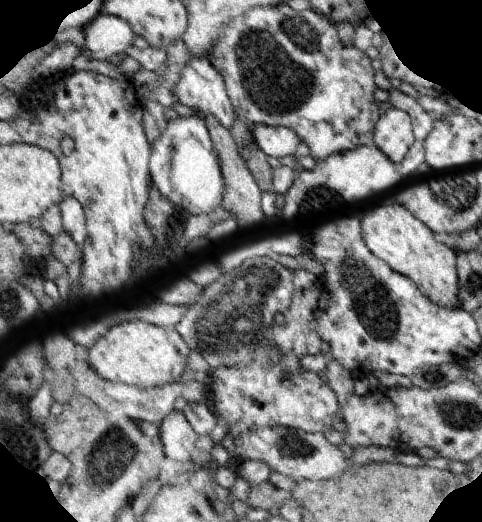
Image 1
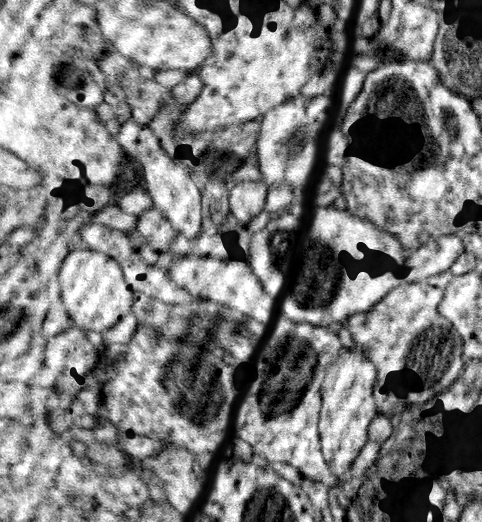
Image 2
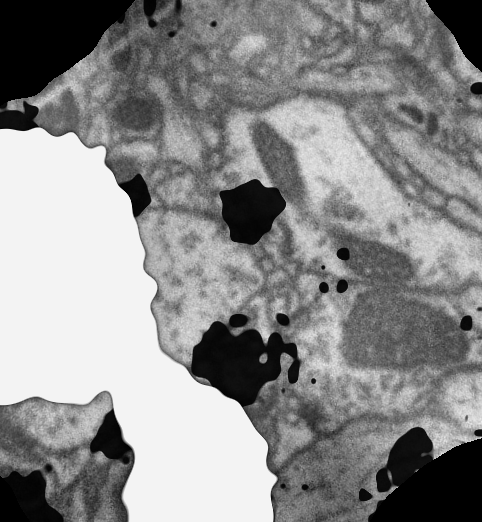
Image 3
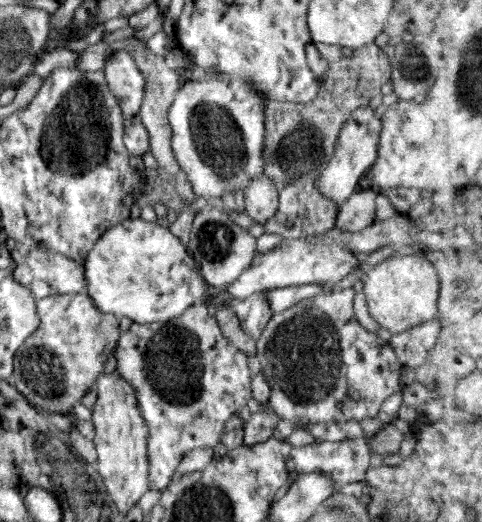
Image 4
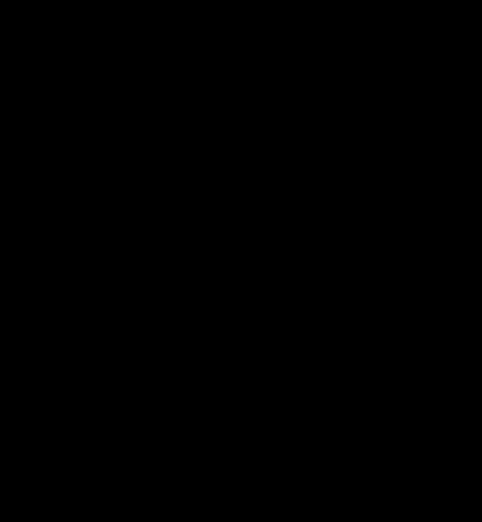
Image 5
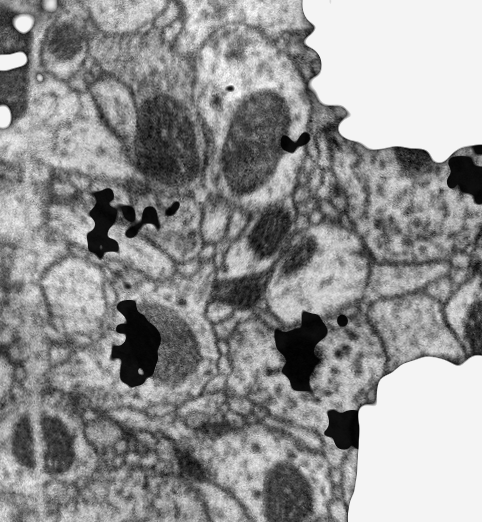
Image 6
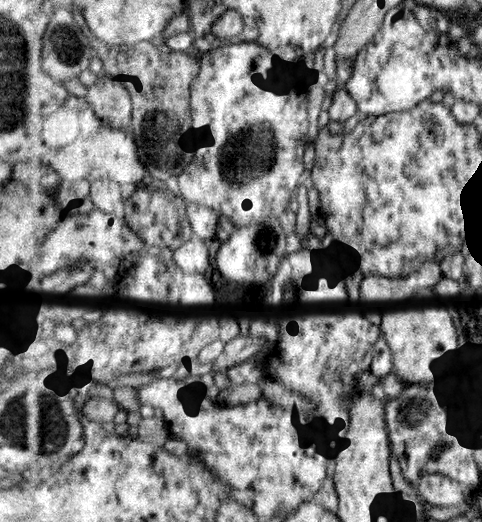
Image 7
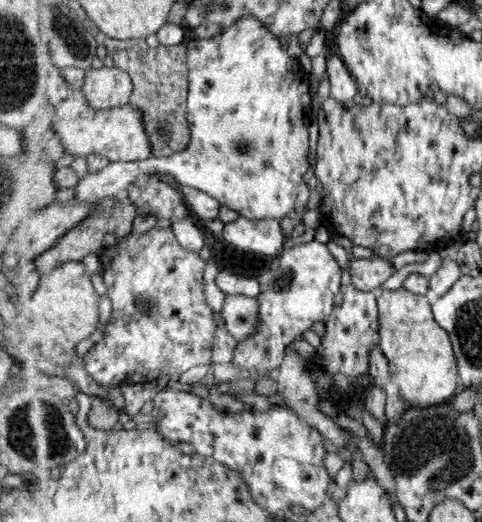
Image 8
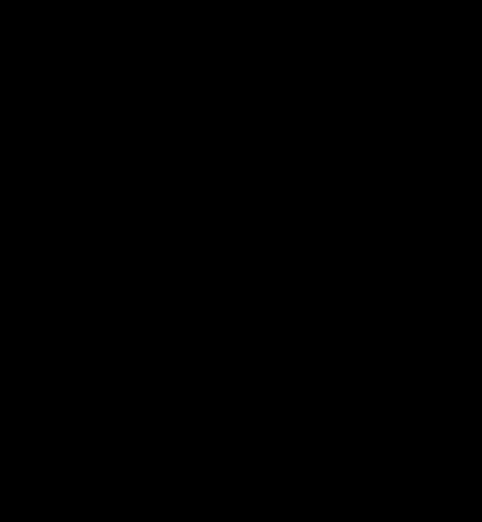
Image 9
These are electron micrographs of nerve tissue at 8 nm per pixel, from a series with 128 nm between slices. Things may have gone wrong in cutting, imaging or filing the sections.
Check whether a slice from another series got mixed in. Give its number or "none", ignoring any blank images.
3

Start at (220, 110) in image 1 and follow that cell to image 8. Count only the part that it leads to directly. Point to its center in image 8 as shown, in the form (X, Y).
(389, 48)

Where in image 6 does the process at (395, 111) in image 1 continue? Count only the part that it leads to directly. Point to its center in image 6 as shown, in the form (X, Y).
(390, 280)

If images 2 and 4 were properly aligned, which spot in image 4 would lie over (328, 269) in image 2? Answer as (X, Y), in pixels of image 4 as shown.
(135, 273)

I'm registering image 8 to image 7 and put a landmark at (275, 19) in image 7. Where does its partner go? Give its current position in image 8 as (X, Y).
(271, 1)

